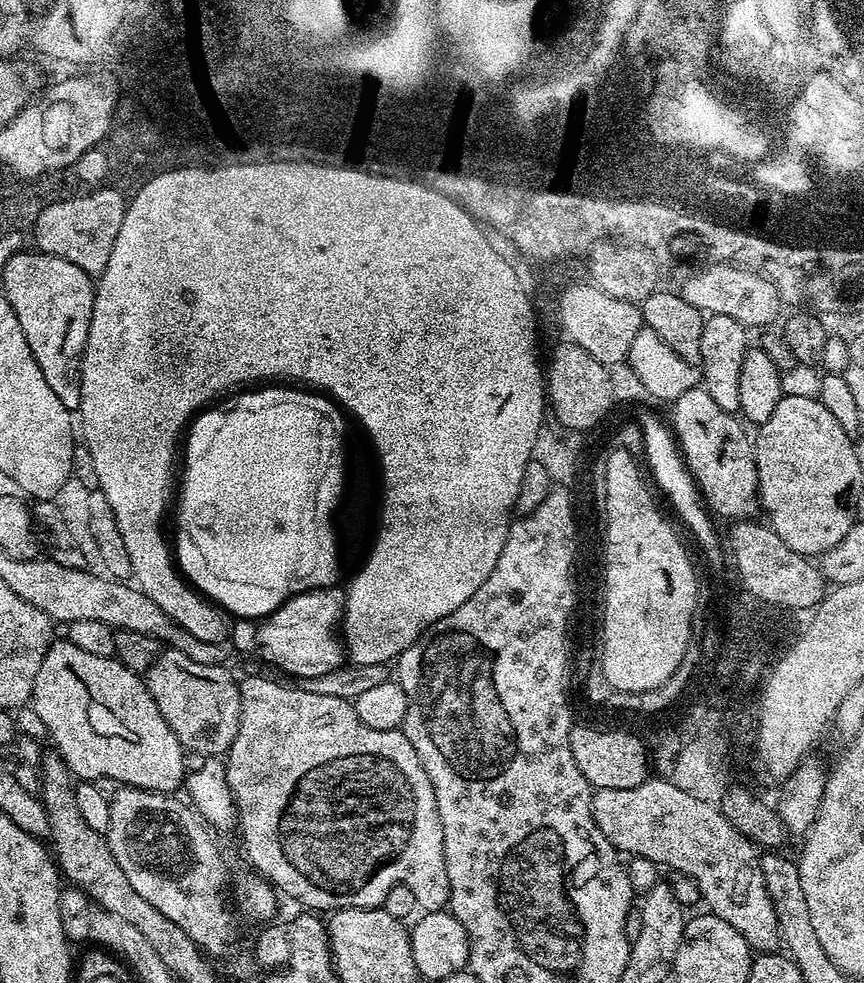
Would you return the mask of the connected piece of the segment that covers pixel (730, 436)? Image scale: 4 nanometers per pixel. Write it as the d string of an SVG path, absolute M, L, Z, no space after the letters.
M700 386L686 390L671 401L670 408L671 431L678 441L684 463L696 481L704 504L716 516L729 516L729 521L732 522L755 517L755 512L758 512L760 483L756 473L753 441L744 437L745 425L733 413L722 410L714 402L714 398L710 398L710 394Z

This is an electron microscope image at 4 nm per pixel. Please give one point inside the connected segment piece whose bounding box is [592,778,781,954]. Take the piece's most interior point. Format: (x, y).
(656, 820)

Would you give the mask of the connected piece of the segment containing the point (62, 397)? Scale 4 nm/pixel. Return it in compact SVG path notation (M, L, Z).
M21 250L6 262L2 273L2 294L8 299L10 306L14 306L14 314L18 314L18 326L22 326L22 334L26 334L26 346L30 346L30 354L34 354L34 362L38 362L38 370L42 370L42 378L46 378L46 386L54 390L54 395L58 397L58 402L62 402L62 406L76 410L79 409L82 398L80 363L90 330L94 284L87 274L74 266L74 262L47 256L39 250L31 251Z

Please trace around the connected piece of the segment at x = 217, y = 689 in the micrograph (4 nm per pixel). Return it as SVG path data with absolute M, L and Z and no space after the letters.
M171 646L153 660L146 683L162 718L174 730L189 753L201 752L204 758L220 758L227 753L238 734L240 685L220 664L194 662L182 650Z

